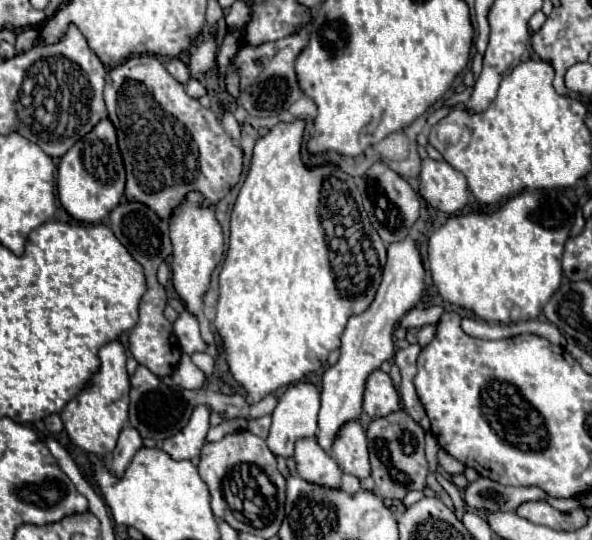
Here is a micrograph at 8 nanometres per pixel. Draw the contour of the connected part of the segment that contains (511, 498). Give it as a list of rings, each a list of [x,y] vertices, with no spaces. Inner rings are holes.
[[[482,476],[464,490],[466,506],[482,512],[514,512],[524,502],[546,498],[546,492],[538,486],[502,486]]]

